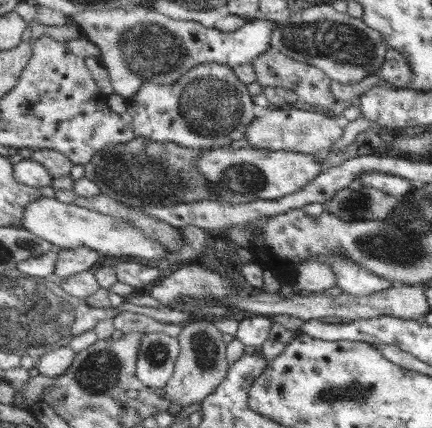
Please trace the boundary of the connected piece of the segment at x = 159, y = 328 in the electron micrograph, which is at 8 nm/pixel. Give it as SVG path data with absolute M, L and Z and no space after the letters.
M123 311L121 315L115 319L115 325L118 330L124 331L127 335L135 332L151 333L167 333L173 337L181 337L183 333L183 323L161 323L149 317L149 315L133 313L131 311Z

